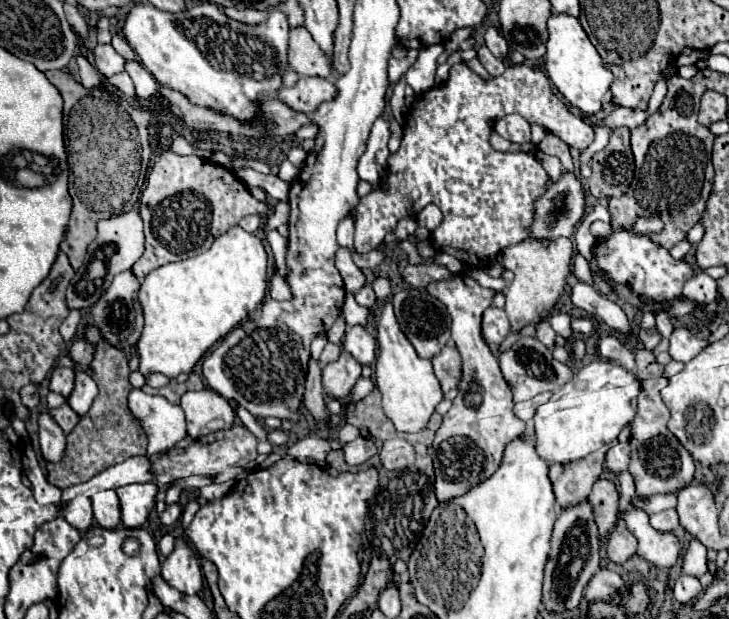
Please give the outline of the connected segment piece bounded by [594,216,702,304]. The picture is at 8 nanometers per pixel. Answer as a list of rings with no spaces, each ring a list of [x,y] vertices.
[[[640,216],[632,228],[624,230],[624,228],[616,228],[612,232],[612,236],[608,236],[604,242],[598,242],[594,248],[594,260],[598,262],[598,268],[602,270],[604,278],[610,280],[612,284],[622,284],[622,286],[630,286],[630,290],[640,296],[640,298],[648,298],[652,302],[676,302],[676,300],[684,300],[682,288],[684,284],[700,274],[700,268],[694,268],[688,260],[680,258],[672,258],[672,254],[652,242],[652,234],[658,234],[664,230],[664,224],[660,218],[646,218]]]

